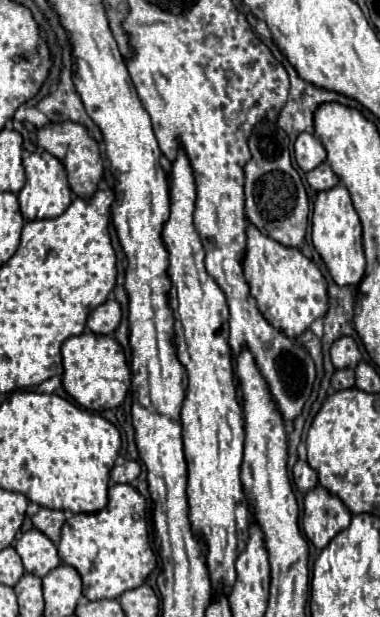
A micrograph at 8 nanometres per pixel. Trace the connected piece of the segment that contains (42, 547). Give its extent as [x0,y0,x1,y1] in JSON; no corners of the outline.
[16,529,60,577]

